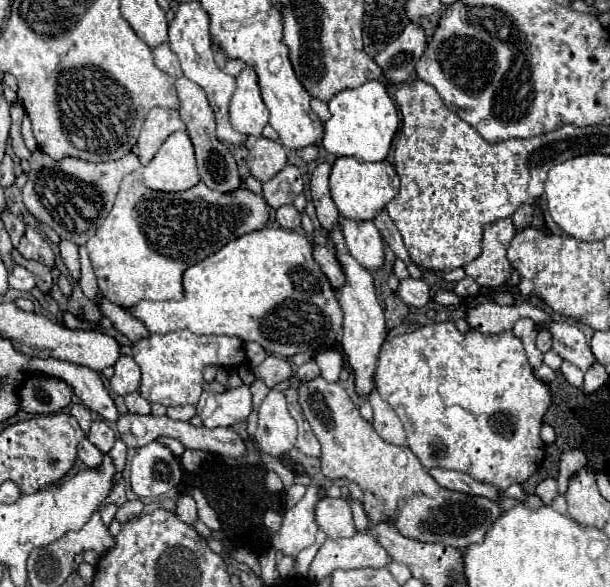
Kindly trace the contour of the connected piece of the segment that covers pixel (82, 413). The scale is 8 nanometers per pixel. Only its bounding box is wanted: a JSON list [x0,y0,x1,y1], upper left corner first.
[71,404,91,434]

